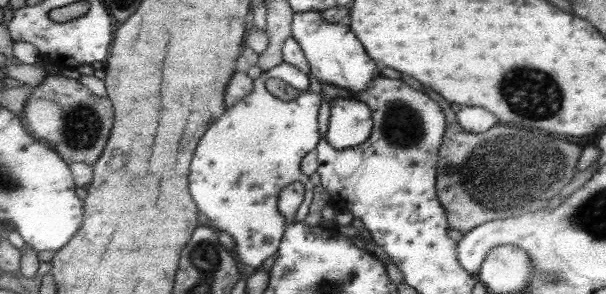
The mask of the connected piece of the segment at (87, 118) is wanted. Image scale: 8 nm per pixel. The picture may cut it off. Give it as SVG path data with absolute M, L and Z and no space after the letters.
M50 74L41 85L35 87L35 93L27 103L26 116L25 121L30 129L51 141L69 164L98 163L116 123L114 103L110 97L99 97L82 81L60 74Z

